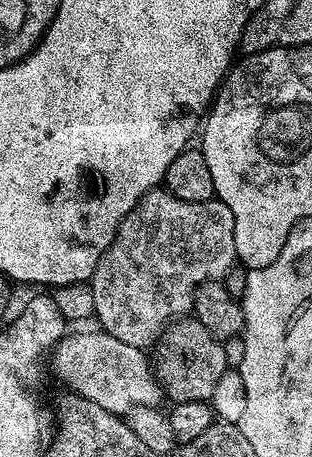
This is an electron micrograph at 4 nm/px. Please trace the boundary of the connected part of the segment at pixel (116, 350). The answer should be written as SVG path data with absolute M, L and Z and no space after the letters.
M77 331L67 333L51 352L53 367L70 392L107 409L113 415L128 416L136 407L160 408L163 403L161 383L150 356L135 345L123 345L107 332Z

